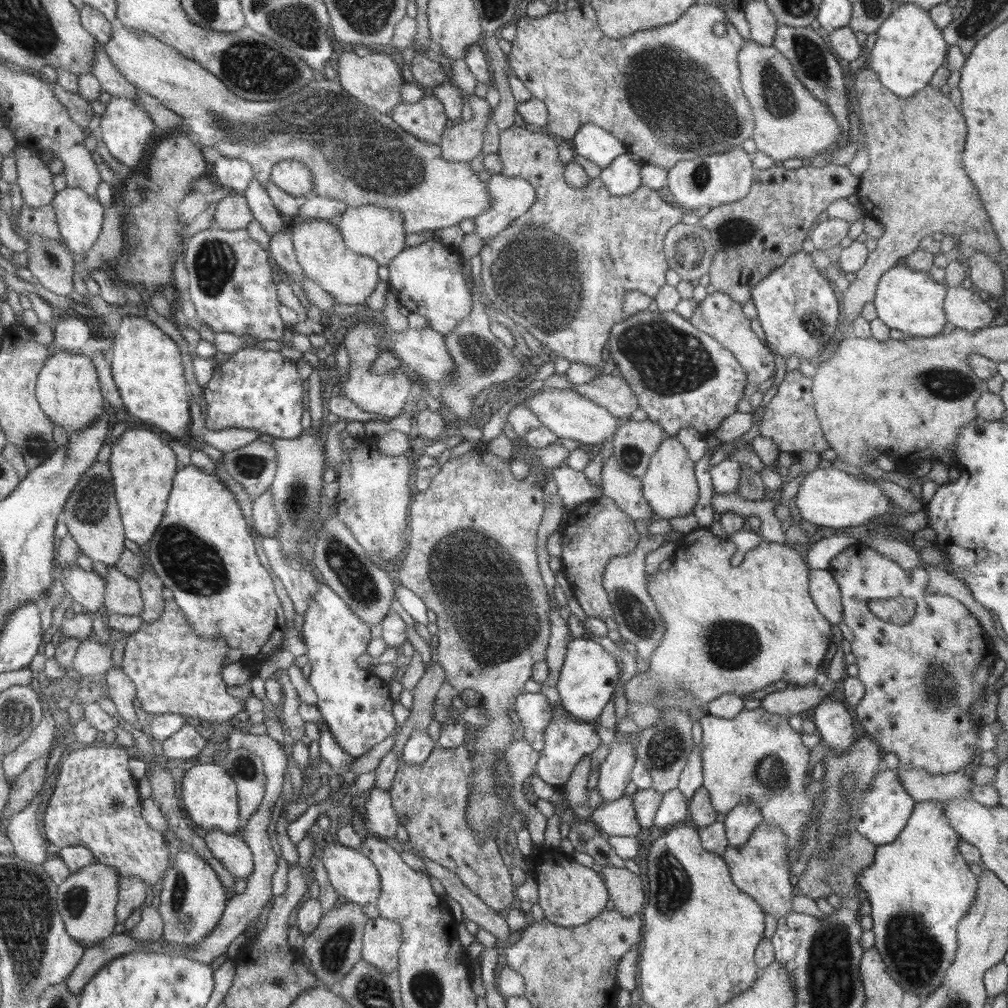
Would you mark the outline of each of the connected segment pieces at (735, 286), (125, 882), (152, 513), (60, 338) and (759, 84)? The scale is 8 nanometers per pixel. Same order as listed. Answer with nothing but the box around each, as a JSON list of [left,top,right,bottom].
[[699,165,859,304],[115,876,149,922],[109,429,176,548],[52,315,93,355],[737,40,841,161]]

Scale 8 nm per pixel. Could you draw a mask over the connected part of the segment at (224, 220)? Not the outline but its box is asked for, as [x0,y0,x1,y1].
[215,193,255,230]

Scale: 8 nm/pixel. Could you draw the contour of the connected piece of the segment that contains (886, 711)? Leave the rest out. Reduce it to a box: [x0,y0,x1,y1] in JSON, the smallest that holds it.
[829,542,999,776]

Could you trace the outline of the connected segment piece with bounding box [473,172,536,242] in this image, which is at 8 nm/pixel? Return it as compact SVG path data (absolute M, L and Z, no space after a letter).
M502 172L492 175L487 187L491 196L489 209L473 218L475 233L486 242L522 216L536 198L536 191L530 182L518 176L506 176Z

